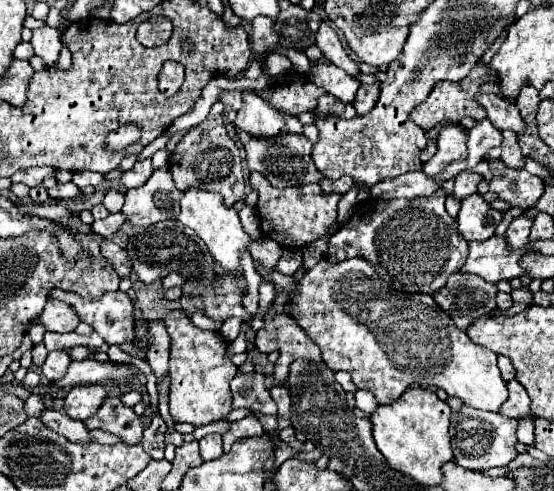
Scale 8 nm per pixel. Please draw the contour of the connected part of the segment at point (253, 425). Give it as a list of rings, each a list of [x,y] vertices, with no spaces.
[[[248,415],[240,421],[234,421],[230,423],[230,429],[222,435],[222,445],[224,445],[224,453],[230,451],[230,447],[234,445],[236,439],[242,439],[242,437],[252,437],[252,435],[262,435],[264,429],[260,425],[260,421],[254,417],[254,415]]]

